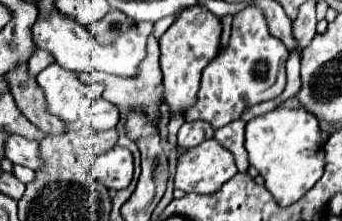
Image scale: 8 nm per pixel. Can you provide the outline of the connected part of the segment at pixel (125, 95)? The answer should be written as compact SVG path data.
M150 36L148 42L148 54L144 58L144 62L140 64L140 72L136 78L120 78L120 76L112 76L112 74L104 74L104 72L94 72L94 74L78 74L82 82L100 82L106 86L104 90L104 98L112 104L116 104L120 108L122 114L126 112L142 112L150 124L154 124L158 128L158 132L162 134L162 126L160 126L160 118L162 118L162 74L160 74L160 66L158 66L158 58L160 58L160 48L154 36Z

